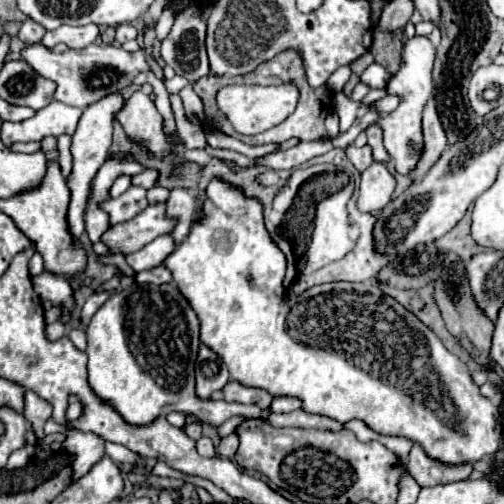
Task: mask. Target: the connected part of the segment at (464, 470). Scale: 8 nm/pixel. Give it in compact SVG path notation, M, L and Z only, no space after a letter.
M414 444L408 456L408 472L420 486L436 486L446 482L464 480L472 472L472 464L444 464L440 460L430 458L420 444Z

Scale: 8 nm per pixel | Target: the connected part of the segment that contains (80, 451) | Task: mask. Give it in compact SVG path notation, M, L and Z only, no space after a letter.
M66 432L64 444L70 444L70 450L76 450L76 460L72 464L72 482L86 476L88 470L104 456L104 438L90 432Z

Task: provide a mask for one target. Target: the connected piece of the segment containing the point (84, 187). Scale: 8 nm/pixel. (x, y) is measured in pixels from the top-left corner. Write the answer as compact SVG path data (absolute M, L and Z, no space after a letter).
M114 92L110 96L104 96L102 100L90 104L88 108L84 108L84 114L78 122L76 134L72 136L72 174L68 180L70 192L72 192L72 200L70 200L70 208L68 208L68 226L70 232L80 238L80 234L84 232L84 210L86 210L86 200L88 200L88 190L90 190L90 182L94 180L98 168L104 164L104 160L108 158L108 148L112 144L112 122L114 116L120 112L124 104L122 94Z

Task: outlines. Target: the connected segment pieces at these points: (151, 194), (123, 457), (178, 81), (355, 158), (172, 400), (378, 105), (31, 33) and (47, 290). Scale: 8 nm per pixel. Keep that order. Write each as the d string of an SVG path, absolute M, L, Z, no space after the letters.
M154 186L148 190L148 200L150 204L160 204L160 202L166 202L168 200L168 190L166 188L160 188L160 186Z
M106 442L106 454L116 460L118 464L140 464L144 458L132 450L128 450L126 446L122 444L114 444L114 442Z
M176 75L172 79L166 79L164 81L165 88L170 94L178 94L182 88L189 84L189 81L183 76Z
M350 144L350 146L344 148L344 152L346 152L346 156L350 158L350 162L356 166L356 170L360 170L360 172L364 172L364 170L374 162L374 158L372 158L372 148L370 148L368 144L362 146L362 148L358 148L356 144Z
M174 282L154 286L154 284L132 284L114 294L90 320L86 328L88 336L88 384L92 392L108 406L112 406L128 424L148 426L156 418L166 416L168 412L194 414L206 424L220 426L232 416L242 418L268 418L270 410L256 404L238 404L238 402L214 402L200 400L194 392L194 358L198 356L200 338L198 338L198 318L190 308L188 300L180 294Z
M386 96L382 100L376 100L372 104L368 104L368 110L378 110L378 112L392 112L398 106L398 98L396 96Z
M26 20L18 32L18 38L26 44L38 44L44 34L46 34L46 30L40 24L36 24L34 20Z
M42 272L40 276L32 278L32 284L34 284L34 292L40 298L48 298L54 306L62 306L58 320L62 324L68 324L72 320L72 312L74 312L74 304L76 304L74 290L68 284L68 278Z

